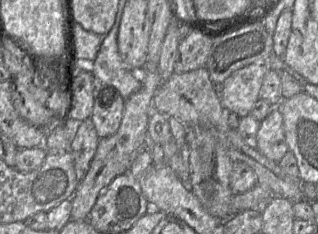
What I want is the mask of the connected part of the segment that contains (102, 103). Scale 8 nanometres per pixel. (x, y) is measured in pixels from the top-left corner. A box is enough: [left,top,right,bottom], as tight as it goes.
[89,86,125,138]

